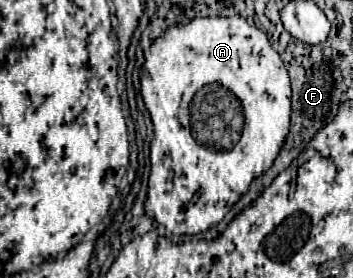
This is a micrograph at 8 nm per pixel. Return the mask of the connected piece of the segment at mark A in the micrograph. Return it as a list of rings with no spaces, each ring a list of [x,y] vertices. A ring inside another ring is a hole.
[[[199,17],[189,25],[169,27],[165,35],[155,39],[155,43],[145,51],[145,59],[147,61],[141,69],[141,95],[155,127],[145,211],[171,233],[195,235],[217,225],[231,205],[249,189],[253,177],[273,165],[289,131],[289,115],[292,113],[289,75],[279,53],[269,45],[267,35],[241,17]],[[207,83],[227,87],[241,103],[237,103],[235,117],[231,121],[223,121],[219,141],[195,143],[189,129],[189,103]]]

